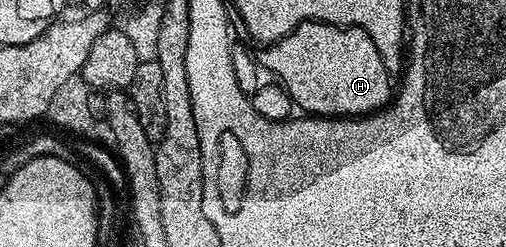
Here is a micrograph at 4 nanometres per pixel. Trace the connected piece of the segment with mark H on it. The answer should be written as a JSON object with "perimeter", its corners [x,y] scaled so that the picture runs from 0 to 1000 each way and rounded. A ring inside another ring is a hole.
{"perimeter":[[[603,85],[561,158],[528,178],[518,215],[518,263],[543,296],[547,340],[563,360],[575,409],[599,462],[623,474],[721,474],[761,445],[775,409],[771,296],[763,283],[757,202],[715,117],[646,101],[638,85]]]}

